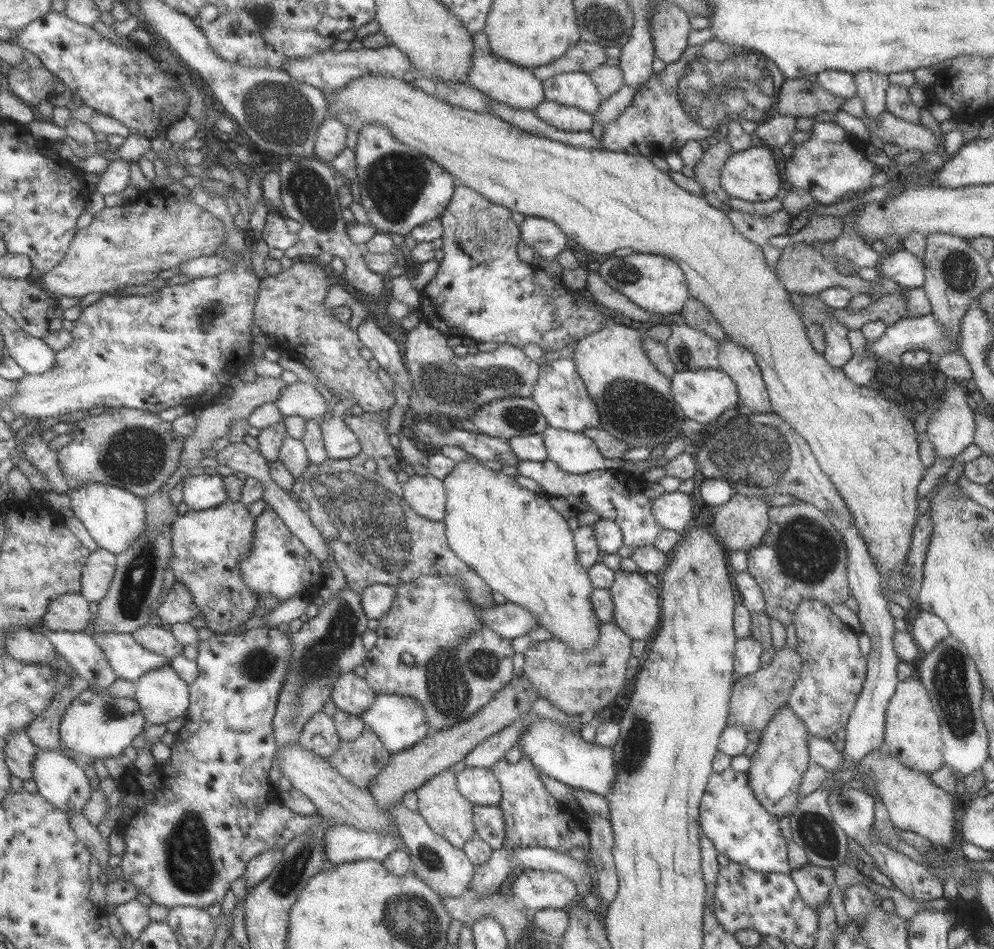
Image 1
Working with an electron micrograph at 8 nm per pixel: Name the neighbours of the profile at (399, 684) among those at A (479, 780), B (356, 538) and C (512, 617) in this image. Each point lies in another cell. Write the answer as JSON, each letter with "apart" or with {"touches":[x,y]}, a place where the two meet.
{"A":"apart","B":{"touches":[443,575]},"C":{"touches":[489,627]}}

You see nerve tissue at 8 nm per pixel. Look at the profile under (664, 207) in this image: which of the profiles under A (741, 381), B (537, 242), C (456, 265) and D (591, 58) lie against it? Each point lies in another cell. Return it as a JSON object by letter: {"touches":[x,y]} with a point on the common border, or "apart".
{"A":{"touches":[757,366]},"B":{"touches":[550,221]},"C":{"touches":[483,196]},"D":"apart"}

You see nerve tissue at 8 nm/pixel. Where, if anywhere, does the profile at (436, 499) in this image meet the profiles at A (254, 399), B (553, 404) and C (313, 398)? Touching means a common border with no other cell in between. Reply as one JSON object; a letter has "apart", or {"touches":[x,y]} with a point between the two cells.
{"A":"apart","B":"apart","C":"apart"}

